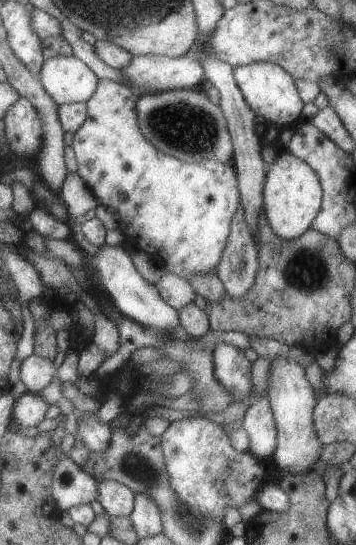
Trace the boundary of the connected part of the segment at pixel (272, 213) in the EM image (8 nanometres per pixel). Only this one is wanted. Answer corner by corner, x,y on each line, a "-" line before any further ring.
290,151
280,153
268,165
262,199
263,212
272,231
282,239
296,239
311,227
312,220
320,209
321,185
318,175
304,161
294,157

